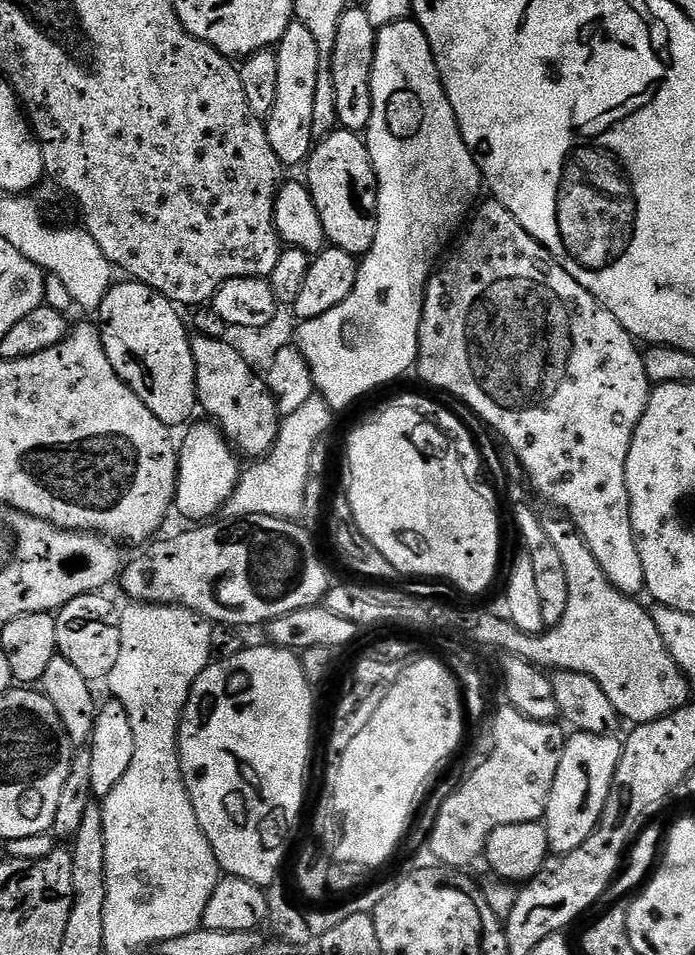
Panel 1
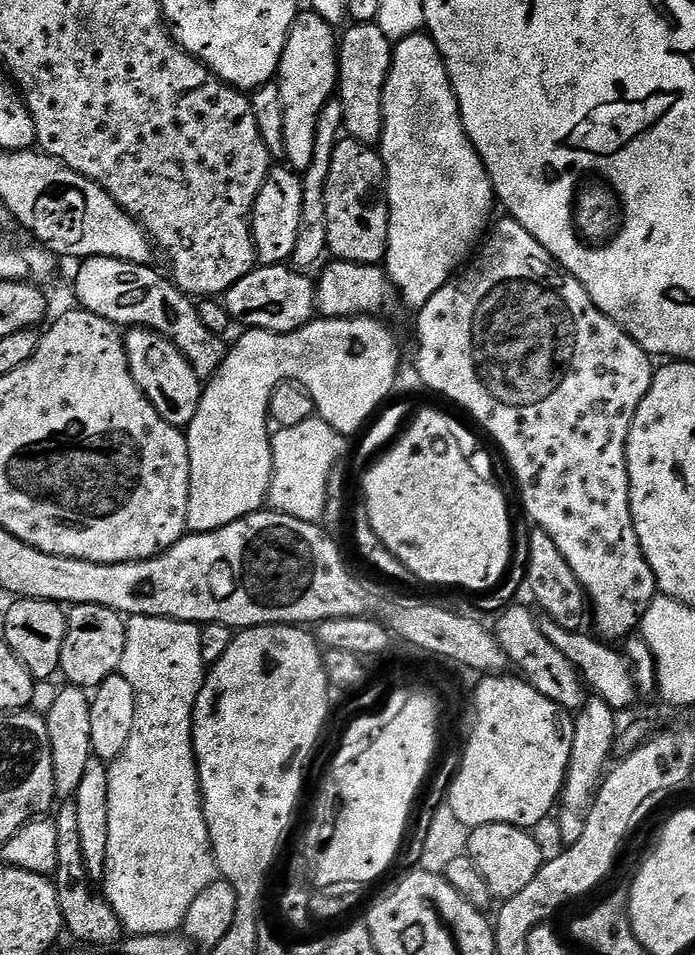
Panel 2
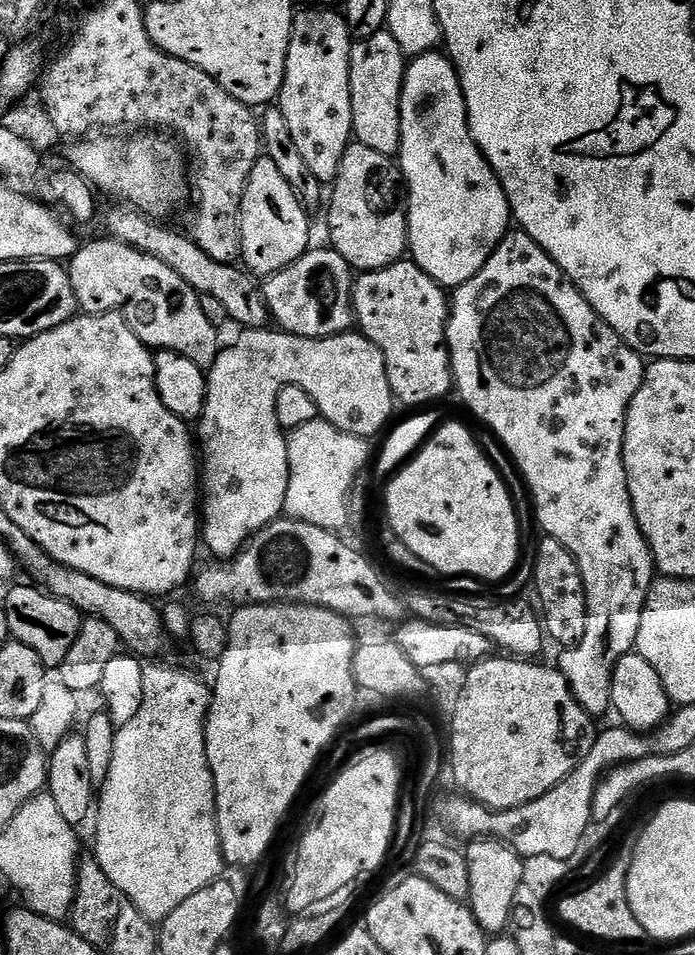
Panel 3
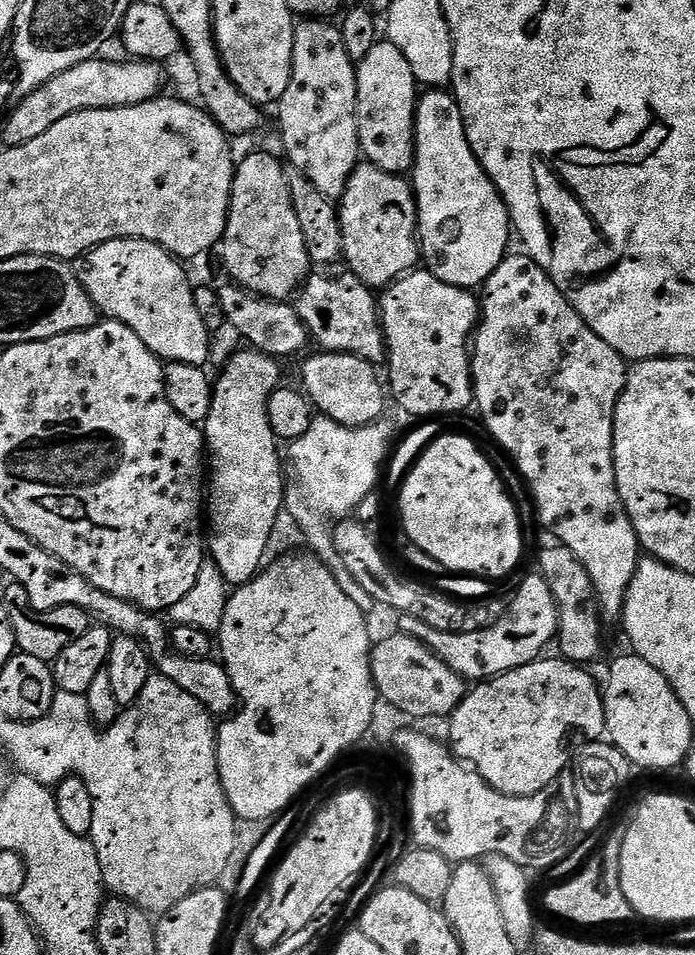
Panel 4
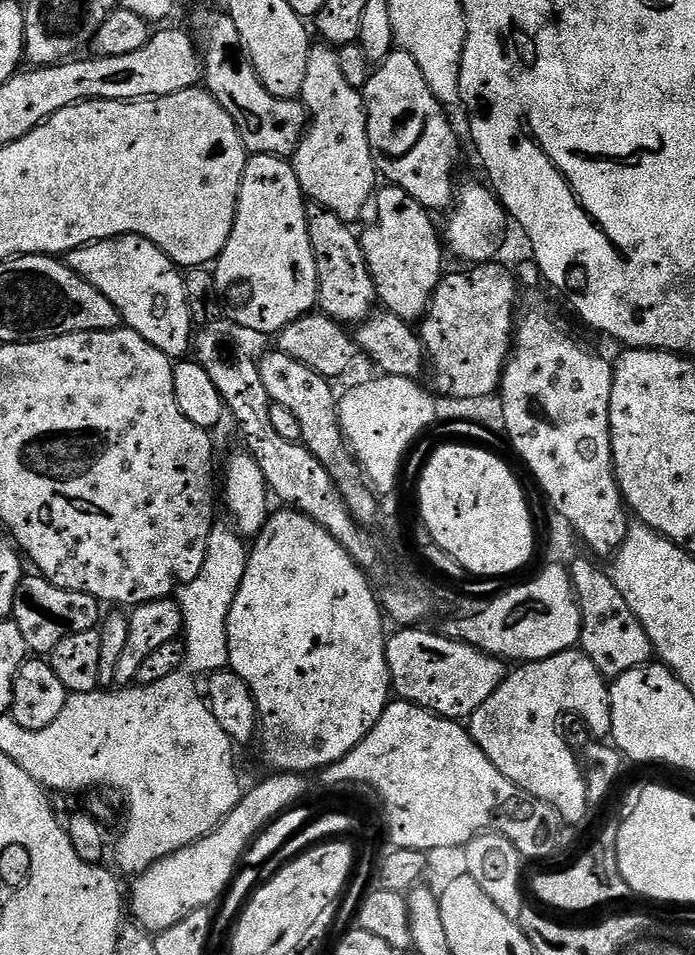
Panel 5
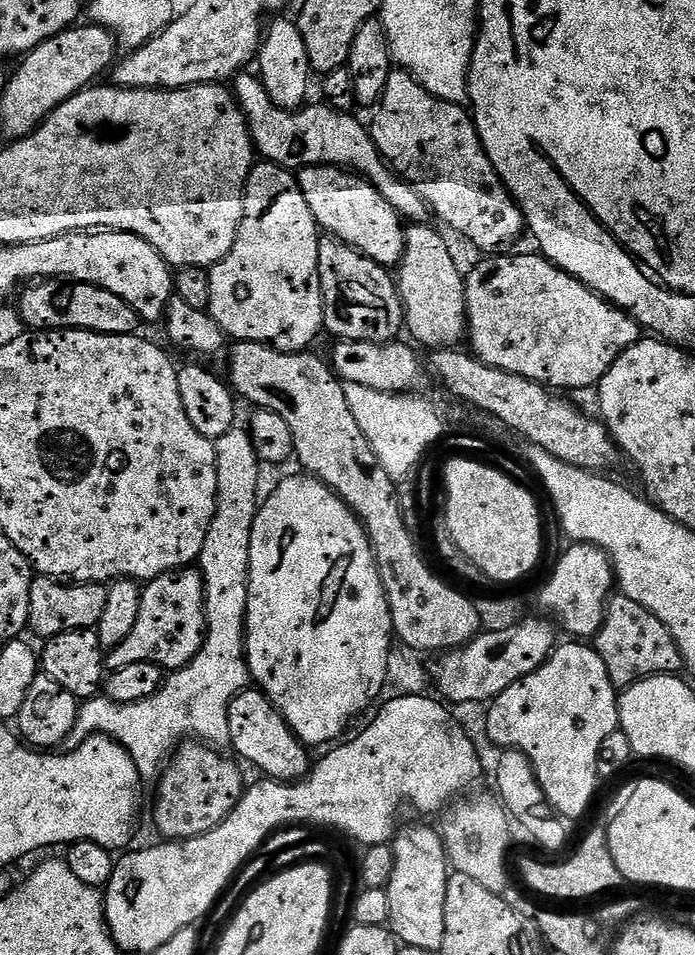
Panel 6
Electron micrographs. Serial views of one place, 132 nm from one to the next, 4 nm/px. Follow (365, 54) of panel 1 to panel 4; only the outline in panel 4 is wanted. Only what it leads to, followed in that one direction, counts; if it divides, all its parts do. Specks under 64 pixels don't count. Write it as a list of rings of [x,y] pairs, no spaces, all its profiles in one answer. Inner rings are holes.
[[[384,38],[356,65],[356,117],[363,159],[387,172],[404,174],[416,158],[416,108],[418,81],[406,54]]]

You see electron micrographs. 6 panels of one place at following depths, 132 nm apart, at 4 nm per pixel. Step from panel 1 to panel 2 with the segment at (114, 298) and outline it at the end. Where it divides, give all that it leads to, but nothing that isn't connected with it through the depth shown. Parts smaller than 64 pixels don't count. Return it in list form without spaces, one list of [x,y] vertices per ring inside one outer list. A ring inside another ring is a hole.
[[[129,327],[123,333],[124,349],[128,359],[128,372],[138,382],[146,398],[166,418],[166,422],[177,426],[187,426],[194,414],[198,414],[198,402],[202,391],[202,382],[194,374],[190,362],[171,342],[151,332],[148,328]]]

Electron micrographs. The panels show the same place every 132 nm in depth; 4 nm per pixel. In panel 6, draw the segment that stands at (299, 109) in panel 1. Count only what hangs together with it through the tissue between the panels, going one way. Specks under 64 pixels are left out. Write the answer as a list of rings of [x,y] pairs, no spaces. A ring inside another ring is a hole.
[[[331,166],[299,169],[298,179],[306,206],[310,206],[310,214],[316,219],[317,229],[346,242],[379,264],[396,266],[403,261],[406,228],[402,217],[386,198],[382,198],[382,194],[378,194],[373,184],[351,171]]]

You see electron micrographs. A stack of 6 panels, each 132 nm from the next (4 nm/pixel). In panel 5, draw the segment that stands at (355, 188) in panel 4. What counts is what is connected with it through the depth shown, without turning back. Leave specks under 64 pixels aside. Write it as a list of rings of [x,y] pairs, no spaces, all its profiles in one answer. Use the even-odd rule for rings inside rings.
[[[381,187],[374,196],[375,208],[376,221],[365,232],[362,232],[360,245],[364,248],[364,257],[370,274],[374,278],[379,303],[398,318],[409,322],[419,321],[427,313],[428,306],[432,302],[432,294],[446,275],[446,267],[444,268],[446,248],[442,243],[441,233],[440,236],[436,233],[436,224],[432,221],[435,219],[428,209],[423,208],[413,196],[406,194],[406,190],[401,188]]]

